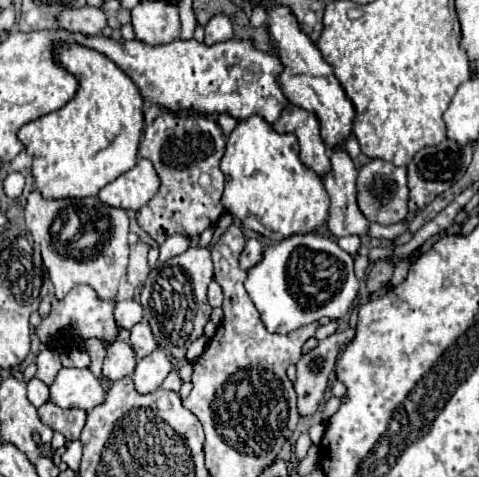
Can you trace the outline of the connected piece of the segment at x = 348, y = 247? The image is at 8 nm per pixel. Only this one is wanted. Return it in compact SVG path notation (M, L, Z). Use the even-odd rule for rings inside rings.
M344 236L338 240L338 246L342 246L342 250L346 250L348 254L356 256L356 252L360 248L360 238L358 236Z

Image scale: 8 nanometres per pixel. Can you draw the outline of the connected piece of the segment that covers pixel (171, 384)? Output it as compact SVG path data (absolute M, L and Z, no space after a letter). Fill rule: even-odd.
M174 368L174 370L168 374L168 378L162 382L162 388L164 388L164 390L180 392L180 386L182 386L182 380L180 380L180 376L178 376L178 370Z

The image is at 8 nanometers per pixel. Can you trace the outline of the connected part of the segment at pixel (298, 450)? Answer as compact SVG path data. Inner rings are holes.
M303 433L298 438L295 444L295 455L299 459L299 461L301 461L302 458L307 455L307 452L312 445L313 444L308 433Z

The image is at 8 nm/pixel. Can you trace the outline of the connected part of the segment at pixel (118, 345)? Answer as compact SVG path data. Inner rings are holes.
M114 342L108 348L104 358L104 368L102 368L104 376L114 382L114 380L130 376L134 368L136 368L136 354L132 346L128 342Z

